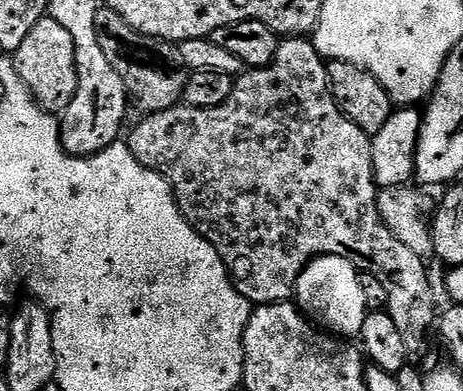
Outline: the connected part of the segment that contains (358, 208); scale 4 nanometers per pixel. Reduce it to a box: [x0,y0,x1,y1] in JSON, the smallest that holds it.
[127,37,439,356]

